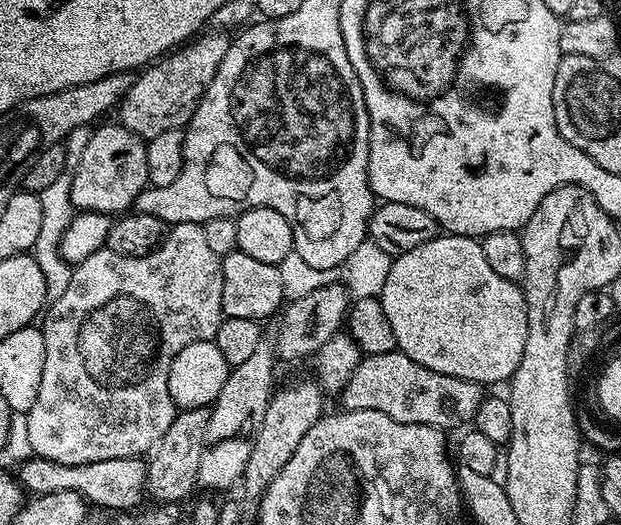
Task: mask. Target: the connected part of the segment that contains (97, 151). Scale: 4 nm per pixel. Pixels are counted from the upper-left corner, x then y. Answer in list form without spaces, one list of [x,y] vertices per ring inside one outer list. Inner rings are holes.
[[[120,123],[100,125],[90,132],[83,155],[72,166],[71,203],[83,213],[121,215],[136,206],[137,197],[149,185],[147,141]]]

